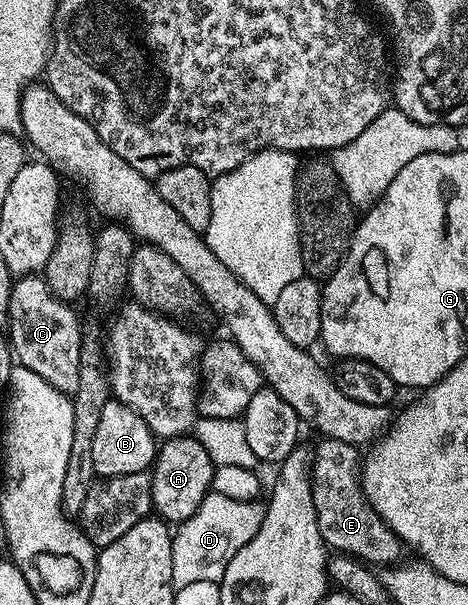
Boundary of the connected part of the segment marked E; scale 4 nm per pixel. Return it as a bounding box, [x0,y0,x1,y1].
[312,437,403,567]

